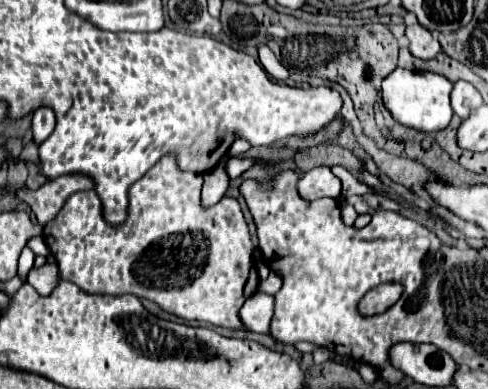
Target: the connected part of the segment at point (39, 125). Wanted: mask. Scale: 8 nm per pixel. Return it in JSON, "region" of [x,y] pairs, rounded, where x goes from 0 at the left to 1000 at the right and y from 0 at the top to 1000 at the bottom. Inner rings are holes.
{"region":[[[96,272],[76,278],[68,293],[68,355],[76,370],[84,370],[113,329],[113,288]]]}

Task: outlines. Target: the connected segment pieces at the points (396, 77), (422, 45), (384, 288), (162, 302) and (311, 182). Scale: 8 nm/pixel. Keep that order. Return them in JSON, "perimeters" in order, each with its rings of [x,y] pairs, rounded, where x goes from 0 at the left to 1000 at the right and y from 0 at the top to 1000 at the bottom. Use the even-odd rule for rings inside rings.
{"perimeters":[[[[814,175],[785,206],[785,267],[818,319],[863,339],[900,339],[916,329],[928,303],[928,278],[920,267],[924,231],[928,216],[912,195]]],[[[846,62],[846,67],[834,67],[834,82],[830,93],[838,98],[838,129],[846,144],[855,149],[867,149],[867,154],[879,154],[879,149],[891,149],[900,134],[904,134],[904,118],[900,108],[883,93],[883,82],[875,72],[867,72],[863,62]]],[[[781,730],[744,761],[744,771],[736,776],[736,797],[740,807],[756,807],[756,812],[789,802],[801,781],[818,771],[822,751],[826,740],[818,740],[818,730]]],[[[334,401],[330,411],[305,437],[289,460],[281,463],[268,483],[264,483],[264,530],[260,530],[260,566],[244,581],[227,581],[215,571],[211,560],[211,540],[207,540],[207,514],[199,504],[195,488],[174,488],[174,494],[154,494],[145,499],[129,535],[121,540],[121,550],[100,566],[92,581],[88,581],[88,612],[105,643],[105,653],[113,658],[117,668],[117,684],[121,684],[121,699],[125,699],[125,715],[129,720],[141,720],[150,730],[158,730],[166,746],[182,751],[182,756],[273,756],[281,766],[301,766],[318,781],[326,781],[338,802],[346,807],[359,807],[367,817],[379,817],[379,823],[416,823],[416,828],[428,828],[428,833],[441,833],[441,838],[457,838],[457,843],[498,843],[494,823],[490,823],[490,792],[498,787],[498,776],[523,756],[527,735],[531,735],[531,710],[527,710],[527,694],[523,694],[523,679],[518,679],[518,627],[514,627],[514,607],[510,607],[510,586],[506,586],[506,571],[498,560],[498,545],[490,535],[490,519],[482,509],[469,509],[469,504],[457,504],[441,530],[432,535],[420,535],[412,524],[412,509],[408,509],[408,494],[412,494],[412,458],[400,452],[395,442],[375,442],[371,432],[363,432],[359,422],[359,401]]],[[[645,427],[621,442],[609,488],[625,514],[650,514],[666,504],[678,504],[682,514],[699,514],[699,468],[670,427]]]]}

